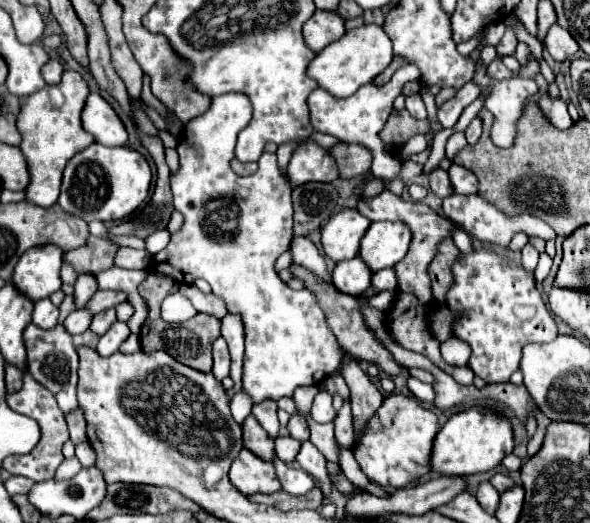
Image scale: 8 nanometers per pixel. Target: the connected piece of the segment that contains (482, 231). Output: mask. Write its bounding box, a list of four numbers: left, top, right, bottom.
[442,194,556,247]

